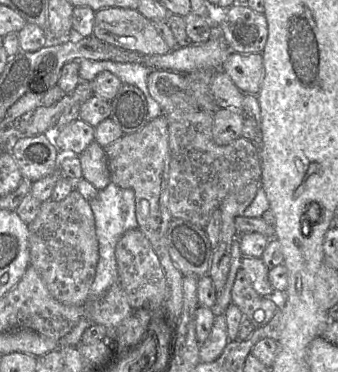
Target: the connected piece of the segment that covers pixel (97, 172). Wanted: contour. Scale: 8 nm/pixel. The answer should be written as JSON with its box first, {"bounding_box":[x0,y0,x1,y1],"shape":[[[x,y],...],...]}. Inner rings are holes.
{"bounding_box":[79,141,111,190],"shape":[[[93,141],[79,155],[82,175],[96,189],[103,190],[111,181],[104,148]]]}

